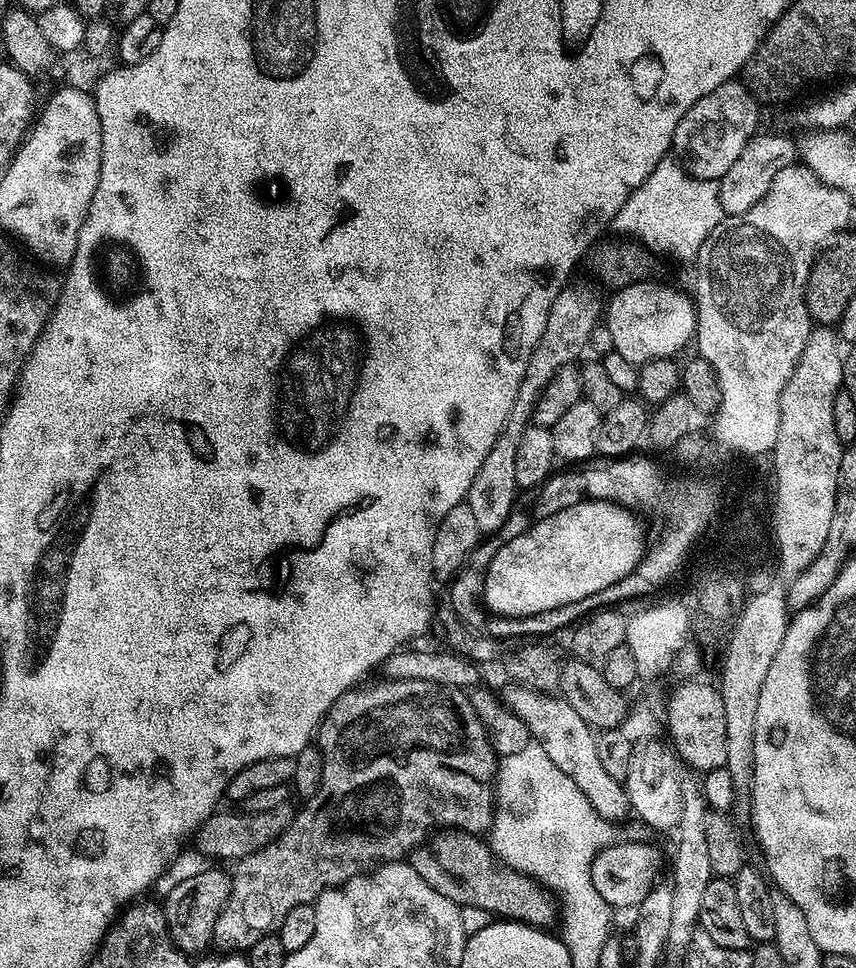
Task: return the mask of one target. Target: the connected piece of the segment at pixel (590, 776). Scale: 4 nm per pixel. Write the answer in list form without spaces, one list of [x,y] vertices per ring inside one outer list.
[[[516,686],[513,689],[511,708],[516,711],[518,718],[522,718],[522,722],[526,722],[533,737],[543,743],[550,762],[554,762],[554,766],[558,766],[558,770],[562,770],[562,774],[569,776],[578,790],[582,790],[593,810],[609,822],[617,822],[624,815],[629,815],[625,785],[610,778],[602,762],[598,762],[597,733],[575,712],[574,706],[567,704],[562,698],[533,692],[531,688]]]

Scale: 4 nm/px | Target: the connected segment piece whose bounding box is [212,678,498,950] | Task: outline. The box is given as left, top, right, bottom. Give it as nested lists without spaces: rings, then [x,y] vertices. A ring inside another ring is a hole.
[[[380,678],[377,682],[376,688],[364,688],[365,686],[357,686],[350,689],[349,692],[342,693],[338,699],[334,702],[334,706],[330,706],[330,710],[325,714],[324,719],[321,720],[319,729],[314,737],[315,743],[320,749],[320,758],[322,760],[322,782],[318,786],[318,794],[314,794],[312,797],[306,800],[304,809],[297,811],[293,815],[292,823],[288,829],[281,834],[280,837],[275,838],[274,842],[270,842],[268,846],[262,847],[256,853],[250,854],[248,857],[241,859],[239,863],[235,865],[236,872],[231,873],[232,889],[230,890],[230,898],[226,902],[226,906],[218,914],[218,922],[214,926],[214,934],[212,939],[215,947],[220,947],[220,950],[247,950],[250,946],[254,946],[254,942],[258,942],[258,938],[263,936],[271,936],[282,926],[282,918],[286,918],[286,914],[290,914],[290,910],[294,910],[296,906],[302,906],[303,904],[315,905],[315,902],[321,894],[327,891],[329,888],[338,888],[347,883],[348,880],[353,880],[356,876],[363,876],[371,873],[373,870],[379,868],[385,864],[395,864],[403,861],[405,858],[411,857],[412,853],[417,851],[429,839],[428,832],[432,832],[435,828],[439,830],[459,830],[461,832],[469,832],[471,834],[484,834],[492,827],[493,820],[488,817],[488,804],[498,804],[496,795],[496,776],[498,773],[498,757],[495,748],[492,746],[492,740],[488,736],[488,732],[482,726],[482,722],[478,718],[478,714],[474,714],[474,706],[472,705],[472,697],[463,688],[447,688],[446,686],[438,686],[434,682],[422,682],[421,680],[390,680]]]

